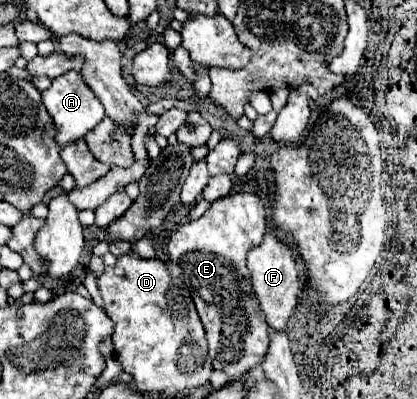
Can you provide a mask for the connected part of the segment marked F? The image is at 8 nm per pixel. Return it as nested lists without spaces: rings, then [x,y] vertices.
[[[267,232],[263,242],[255,246],[247,256],[247,268],[251,274],[253,294],[257,298],[259,310],[265,316],[265,322],[273,330],[283,330],[291,312],[299,302],[299,278],[295,268],[295,256],[291,254],[289,246],[277,238],[277,234]]]

